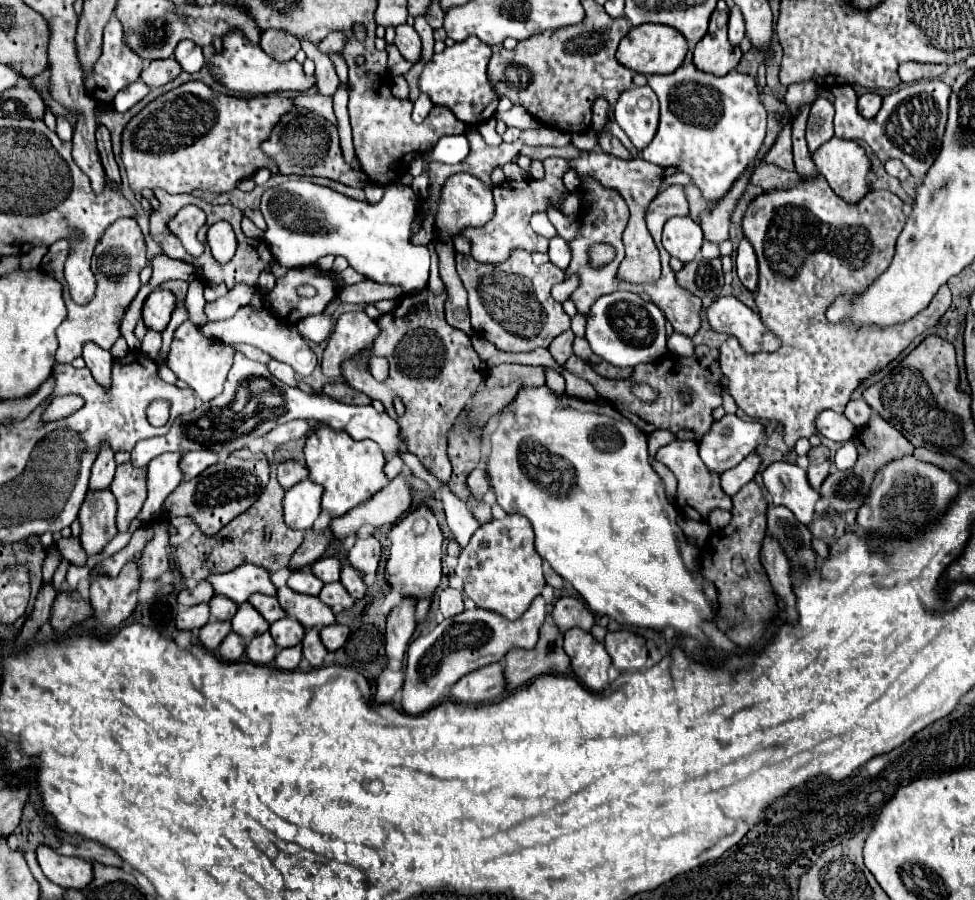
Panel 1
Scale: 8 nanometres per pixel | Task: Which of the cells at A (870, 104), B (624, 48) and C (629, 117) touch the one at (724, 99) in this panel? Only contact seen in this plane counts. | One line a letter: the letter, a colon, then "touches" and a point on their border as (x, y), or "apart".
A: apart
B: touches (666, 73)
C: touches (658, 118)

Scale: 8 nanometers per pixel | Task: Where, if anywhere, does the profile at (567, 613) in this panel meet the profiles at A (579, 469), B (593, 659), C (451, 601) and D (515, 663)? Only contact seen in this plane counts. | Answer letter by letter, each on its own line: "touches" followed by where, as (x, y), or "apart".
A: touches (588, 607)
B: touches (578, 627)
C: apart
D: touches (557, 625)

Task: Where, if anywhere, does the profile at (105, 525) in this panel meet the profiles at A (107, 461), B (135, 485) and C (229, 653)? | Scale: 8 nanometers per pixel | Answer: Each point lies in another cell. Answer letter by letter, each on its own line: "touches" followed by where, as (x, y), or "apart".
A: touches (99, 489)
B: touches (116, 509)
C: apart

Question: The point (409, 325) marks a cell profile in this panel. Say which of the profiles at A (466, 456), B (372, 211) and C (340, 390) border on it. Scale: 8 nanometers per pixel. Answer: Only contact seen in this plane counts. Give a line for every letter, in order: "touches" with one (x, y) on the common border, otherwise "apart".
A: touches (449, 430)
B: touches (413, 293)
C: touches (358, 390)

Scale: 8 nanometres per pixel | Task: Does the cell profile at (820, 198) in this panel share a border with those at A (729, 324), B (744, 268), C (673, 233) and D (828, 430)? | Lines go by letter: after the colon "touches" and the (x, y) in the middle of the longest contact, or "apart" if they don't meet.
A: touches (767, 329)
B: touches (756, 261)
C: apart
D: touches (820, 412)

